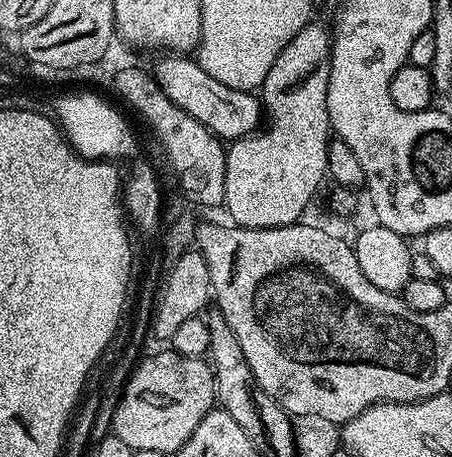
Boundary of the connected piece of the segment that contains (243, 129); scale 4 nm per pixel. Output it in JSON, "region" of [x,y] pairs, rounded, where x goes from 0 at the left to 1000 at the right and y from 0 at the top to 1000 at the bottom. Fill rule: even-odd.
{"region":[[[372,116],[361,129],[356,197],[376,221],[423,249],[467,291],[498,311],[518,311],[571,287],[582,243],[580,221],[558,201],[524,197],[465,168],[440,136],[409,118]]]}

